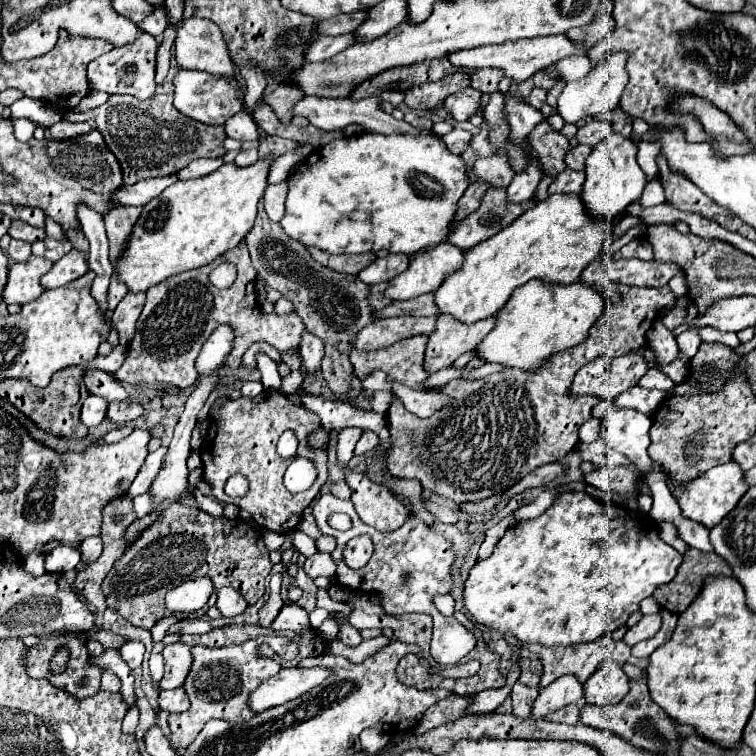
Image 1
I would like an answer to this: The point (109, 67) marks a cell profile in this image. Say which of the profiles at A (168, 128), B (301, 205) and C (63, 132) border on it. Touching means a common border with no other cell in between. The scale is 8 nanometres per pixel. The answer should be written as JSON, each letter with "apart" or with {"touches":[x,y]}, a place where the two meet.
{"A":{"touches":[133,96]},"B":"apart","C":"apart"}

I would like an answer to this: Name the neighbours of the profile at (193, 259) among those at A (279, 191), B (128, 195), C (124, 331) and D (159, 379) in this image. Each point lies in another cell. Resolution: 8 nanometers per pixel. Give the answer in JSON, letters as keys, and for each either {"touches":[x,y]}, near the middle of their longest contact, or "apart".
{"A":{"touches":[263,193]},"B":{"touches":[161,193]},"C":{"touches":[136,293]},"D":{"touches":[192,268]}}

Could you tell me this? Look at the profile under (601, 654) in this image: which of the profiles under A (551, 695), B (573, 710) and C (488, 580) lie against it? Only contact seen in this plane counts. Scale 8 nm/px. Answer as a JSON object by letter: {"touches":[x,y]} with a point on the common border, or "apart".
{"A":{"touches":[561,677]},"B":"apart","C":{"touches":[575,643]}}

